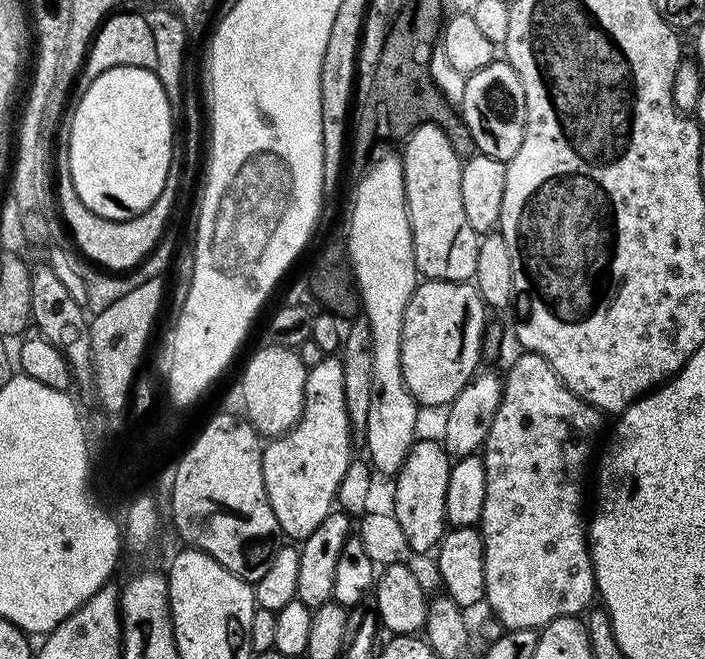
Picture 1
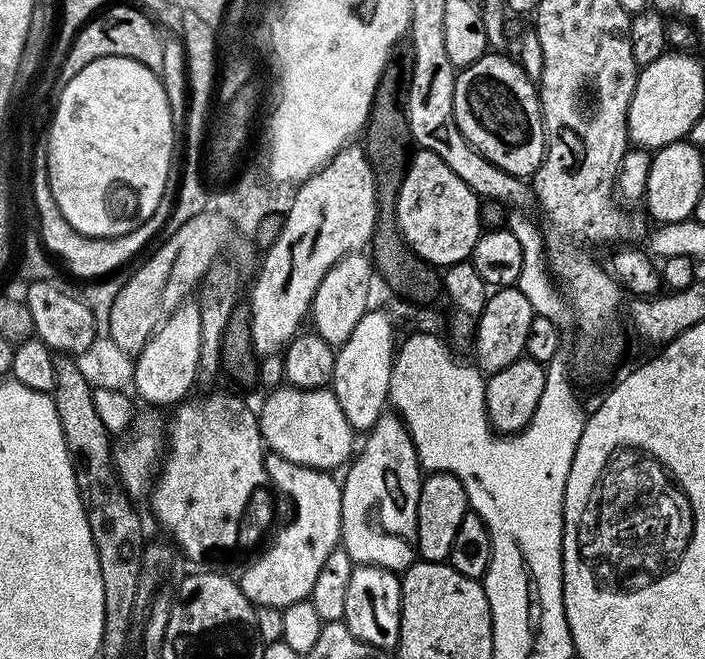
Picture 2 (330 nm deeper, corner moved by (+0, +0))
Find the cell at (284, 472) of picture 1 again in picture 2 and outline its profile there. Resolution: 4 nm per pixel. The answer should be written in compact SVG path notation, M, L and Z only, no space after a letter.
M369 310L362 314L362 318L358 318L358 326L354 326L350 338L346 338L346 342L336 348L336 361L334 362L334 374L330 389L337 396L338 403L342 406L342 411L346 416L346 421L349 422L356 434L371 432L378 422L378 418L385 415L386 409L389 407L388 391L392 377L392 361L396 359L398 351L394 336L394 325L387 311Z

